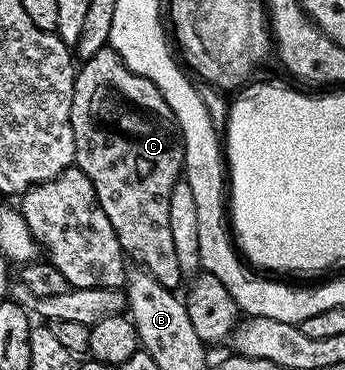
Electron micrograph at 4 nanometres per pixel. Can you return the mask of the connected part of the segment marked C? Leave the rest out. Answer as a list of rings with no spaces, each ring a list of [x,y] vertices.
[[[109,47],[98,51],[98,55],[94,55],[89,61],[85,61],[79,66],[76,82],[74,83],[70,119],[72,120],[74,139],[76,140],[75,168],[82,170],[86,175],[86,179],[90,179],[98,203],[102,207],[102,211],[106,211],[106,219],[110,219],[110,227],[114,227],[114,231],[118,235],[118,243],[123,247],[125,254],[131,260],[133,257],[136,260],[133,262],[139,268],[144,269],[150,275],[154,275],[154,279],[158,279],[158,283],[162,283],[162,287],[173,291],[179,290],[182,274],[178,267],[178,259],[174,256],[174,238],[170,235],[170,193],[174,191],[174,183],[181,180],[184,172],[184,134],[180,132],[174,111],[170,111],[166,99],[162,99],[162,91],[158,91],[158,87],[150,79],[130,71],[123,59]]]

